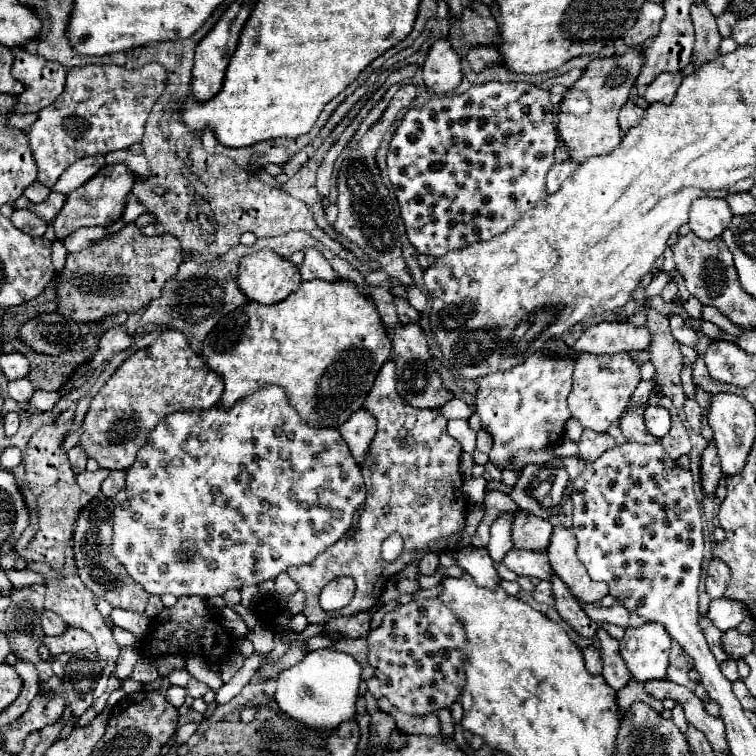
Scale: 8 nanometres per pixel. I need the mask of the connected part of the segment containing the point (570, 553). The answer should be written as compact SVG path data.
M553 528L547 554L553 572L567 584L567 588L579 602L595 604L609 594L609 586L605 582L591 580L585 566L577 560L577 538L571 528Z

